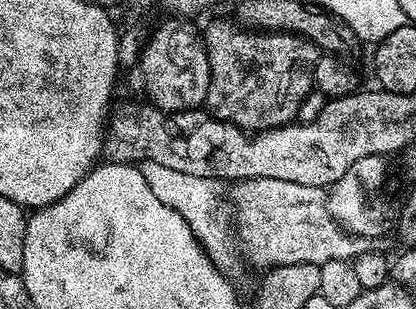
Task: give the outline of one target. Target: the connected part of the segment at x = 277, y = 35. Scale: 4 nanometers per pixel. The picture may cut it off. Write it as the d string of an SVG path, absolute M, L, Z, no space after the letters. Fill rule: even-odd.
M213 20L203 28L209 59L209 89L204 102L208 115L246 130L294 123L302 102L315 88L317 45L291 32L246 30L230 20Z

